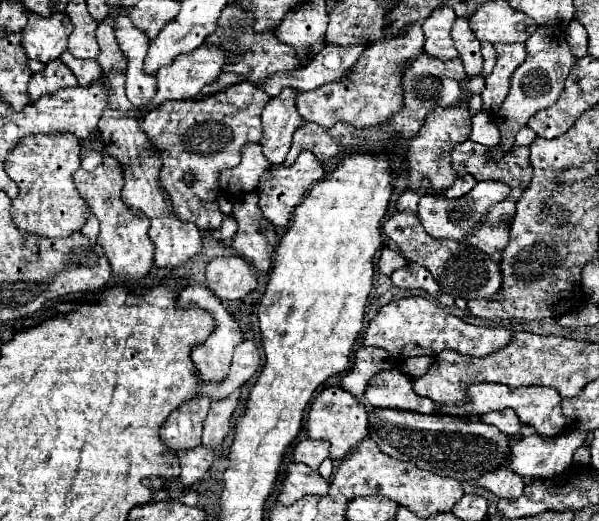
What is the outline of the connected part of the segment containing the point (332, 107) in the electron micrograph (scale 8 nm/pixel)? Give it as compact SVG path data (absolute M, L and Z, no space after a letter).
M418 21L402 37L368 45L362 51L358 63L352 65L352 71L348 71L348 77L344 77L344 81L332 81L314 91L298 93L296 105L300 115L306 121L318 123L320 127L332 127L332 123L344 121L348 125L364 129L388 121L402 107L400 71L412 59L416 59L416 55L420 55L422 49L424 49L424 33Z

